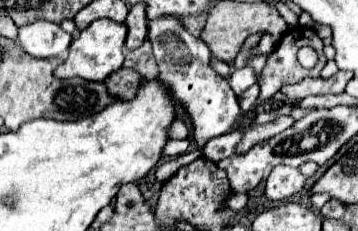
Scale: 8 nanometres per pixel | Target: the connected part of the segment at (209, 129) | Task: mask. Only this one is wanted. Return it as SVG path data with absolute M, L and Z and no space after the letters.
M160 16L148 20L148 40L152 42L152 52L160 66L160 78L170 86L176 102L180 102L192 118L194 124L192 140L198 144L198 148L202 150L208 140L234 130L234 126L242 118L242 110L228 80L218 76L208 66L210 62L208 46L196 36L192 36L184 28L182 20L176 16Z

